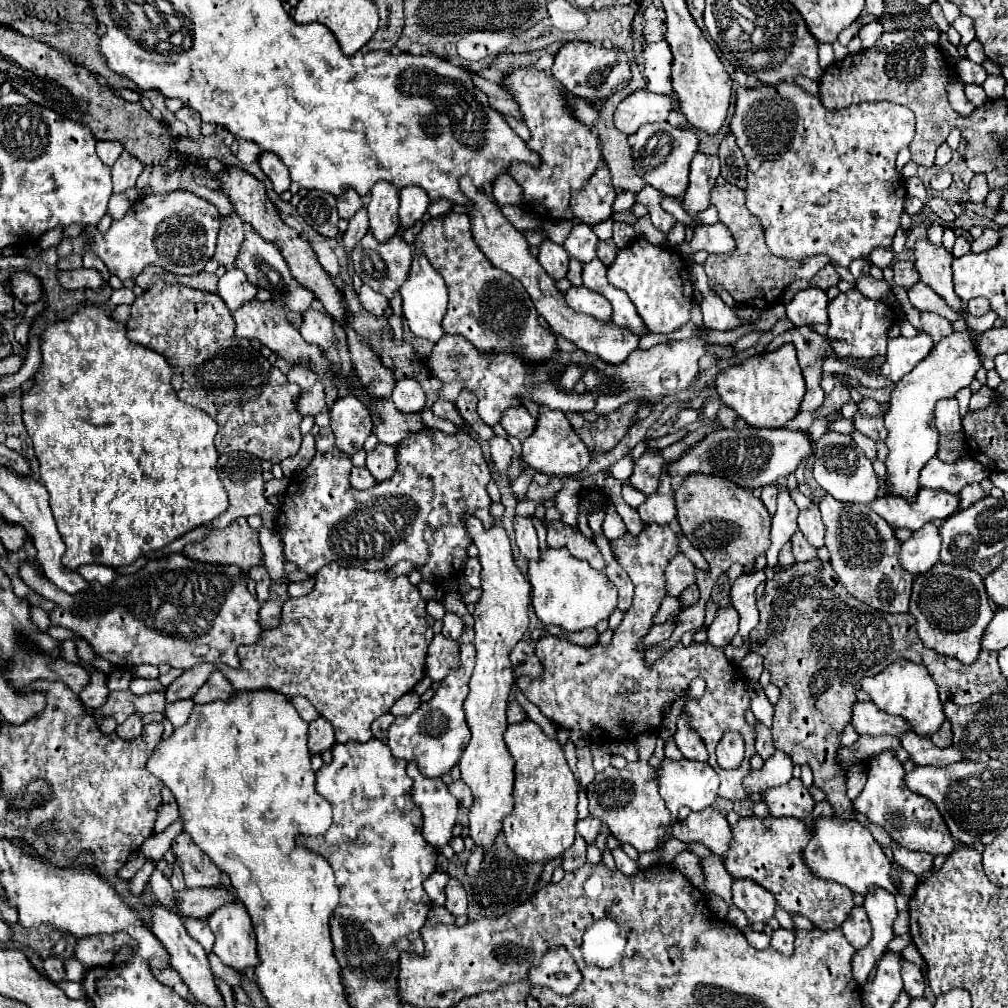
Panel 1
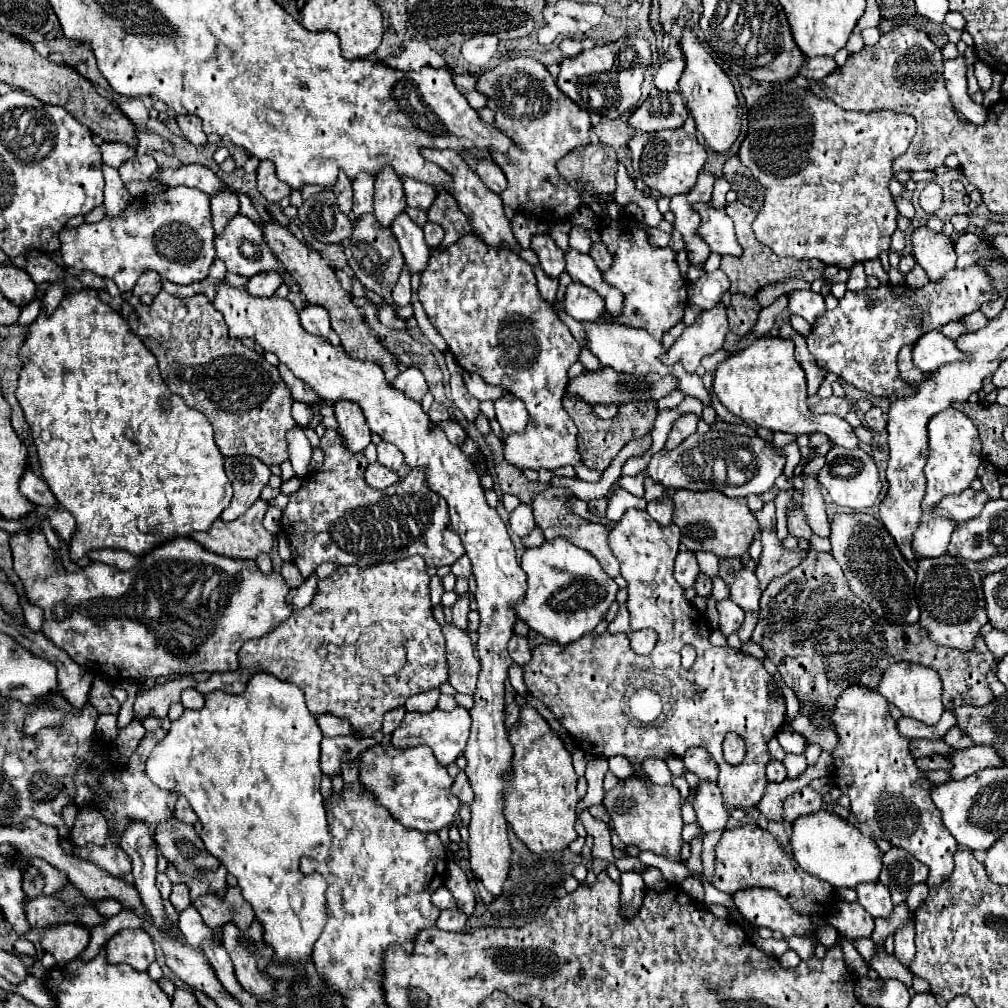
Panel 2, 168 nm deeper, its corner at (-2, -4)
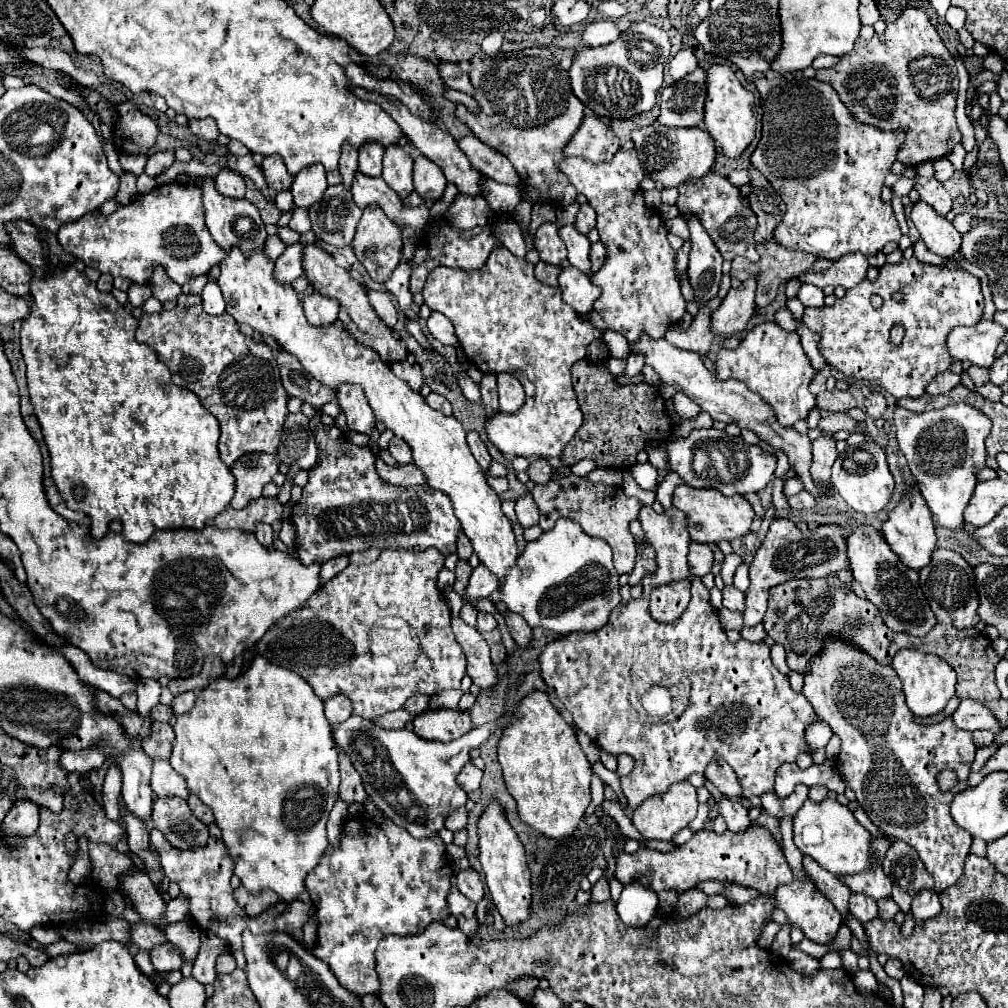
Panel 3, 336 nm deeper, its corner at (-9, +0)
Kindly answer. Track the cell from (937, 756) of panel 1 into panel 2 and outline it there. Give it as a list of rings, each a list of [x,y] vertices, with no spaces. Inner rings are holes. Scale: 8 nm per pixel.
[[[967,747],[963,751],[953,751],[947,755],[947,761],[951,761],[949,775],[953,779],[965,779],[971,773],[977,773],[985,767],[1001,767],[1005,765],[999,755],[995,755],[995,749],[991,747]]]

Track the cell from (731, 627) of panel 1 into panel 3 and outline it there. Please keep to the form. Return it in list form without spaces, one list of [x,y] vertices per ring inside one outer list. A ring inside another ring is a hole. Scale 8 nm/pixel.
[[[728,585],[722,589],[724,595],[724,607],[728,607],[730,611],[740,611],[744,607],[744,593],[740,589],[736,589],[734,585]]]

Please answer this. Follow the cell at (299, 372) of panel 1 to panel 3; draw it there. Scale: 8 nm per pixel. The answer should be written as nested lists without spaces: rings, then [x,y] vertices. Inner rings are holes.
[[[282,351],[278,353],[276,359],[280,367],[280,379],[288,397],[298,397],[302,401],[308,401],[312,407],[322,407],[324,403],[336,397],[336,393],[330,387],[318,383],[310,373],[306,373],[306,369],[294,355]]]

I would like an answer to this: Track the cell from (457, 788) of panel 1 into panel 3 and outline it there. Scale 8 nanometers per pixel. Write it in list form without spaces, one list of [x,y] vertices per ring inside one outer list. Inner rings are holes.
[[[466,763],[458,775],[458,785],[466,791],[472,793],[480,787],[480,779],[482,779],[482,771],[478,767],[474,767],[472,763]]]

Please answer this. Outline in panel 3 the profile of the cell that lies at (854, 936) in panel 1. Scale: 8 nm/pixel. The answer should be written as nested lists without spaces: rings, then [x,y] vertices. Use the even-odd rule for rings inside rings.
[[[852,893],[850,895],[850,911],[852,915],[860,921],[860,923],[866,923],[866,921],[872,921],[878,917],[878,907],[876,907],[876,901],[866,897],[866,895],[858,895],[858,893]]]

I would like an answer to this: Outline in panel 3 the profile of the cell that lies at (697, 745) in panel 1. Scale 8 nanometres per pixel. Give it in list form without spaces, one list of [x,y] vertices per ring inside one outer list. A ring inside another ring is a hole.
[[[714,761],[710,763],[710,767],[706,769],[706,779],[728,799],[738,799],[742,797],[742,785],[734,773],[734,769],[728,763],[722,761]]]

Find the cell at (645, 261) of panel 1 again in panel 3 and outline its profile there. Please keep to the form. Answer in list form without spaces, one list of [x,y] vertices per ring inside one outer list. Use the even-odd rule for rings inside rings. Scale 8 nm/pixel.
[[[620,149],[612,161],[604,163],[564,157],[558,169],[570,179],[578,193],[586,195],[598,213],[596,229],[600,241],[606,245],[606,261],[602,269],[592,275],[592,283],[602,289],[602,295],[594,301],[594,309],[602,315],[604,323],[612,331],[622,333],[628,343],[638,343],[642,335],[662,339],[666,329],[686,313],[686,301],[674,269],[676,251],[666,239],[668,229],[658,211],[644,203],[644,191],[640,189],[644,171],[636,151]]]

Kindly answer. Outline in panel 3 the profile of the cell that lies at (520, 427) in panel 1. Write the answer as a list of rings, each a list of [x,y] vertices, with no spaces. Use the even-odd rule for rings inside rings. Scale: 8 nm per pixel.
[[[510,373],[498,375],[498,395],[500,395],[500,409],[506,413],[514,413],[524,405],[522,383]]]

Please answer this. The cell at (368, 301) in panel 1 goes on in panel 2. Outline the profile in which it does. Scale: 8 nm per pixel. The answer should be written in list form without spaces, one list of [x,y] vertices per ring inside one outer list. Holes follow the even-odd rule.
[[[383,303],[379,309],[377,309],[377,317],[383,325],[391,327],[391,329],[405,329],[405,321],[403,319],[397,319],[395,313],[393,313],[393,307],[389,303]]]

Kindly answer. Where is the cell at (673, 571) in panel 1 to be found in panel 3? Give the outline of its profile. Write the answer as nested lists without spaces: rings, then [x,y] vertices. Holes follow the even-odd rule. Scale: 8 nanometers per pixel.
[[[690,543],[690,553],[688,553],[688,563],[694,575],[702,577],[712,569],[712,547],[704,543]]]

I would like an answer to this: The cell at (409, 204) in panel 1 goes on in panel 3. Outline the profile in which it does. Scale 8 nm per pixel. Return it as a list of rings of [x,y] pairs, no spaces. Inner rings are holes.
[[[418,155],[414,161],[414,189],[416,193],[426,199],[440,199],[446,187],[446,177],[442,175],[442,169],[426,159],[424,155]]]

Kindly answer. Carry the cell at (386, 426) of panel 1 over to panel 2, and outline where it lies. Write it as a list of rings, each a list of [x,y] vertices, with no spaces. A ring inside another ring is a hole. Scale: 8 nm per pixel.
[[[445,421],[445,423],[435,423],[435,427],[439,427],[439,429],[443,429],[445,431],[445,435],[447,435],[447,439],[451,441],[451,443],[461,443],[463,439],[465,439],[465,431],[461,429],[461,425],[459,423],[455,423],[455,421]]]

